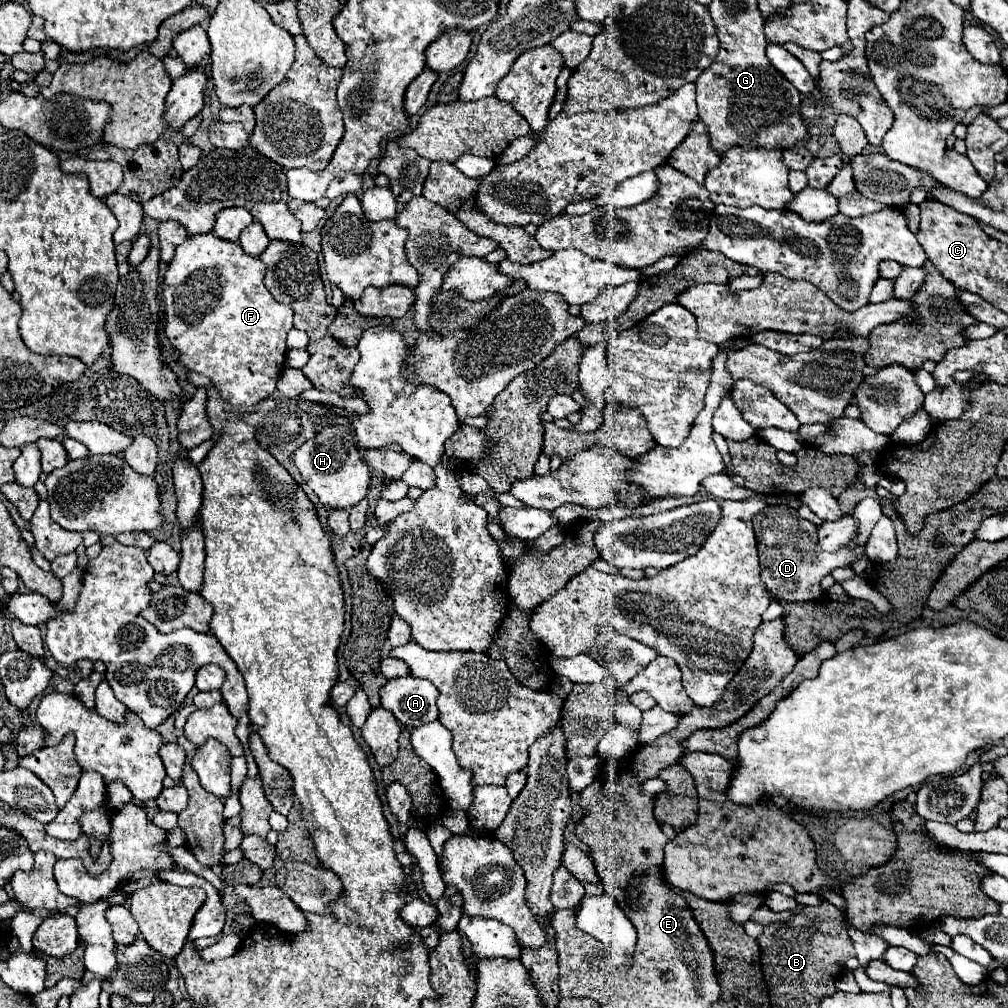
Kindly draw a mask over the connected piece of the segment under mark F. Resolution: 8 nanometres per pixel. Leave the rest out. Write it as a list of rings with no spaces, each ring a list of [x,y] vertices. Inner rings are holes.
[[[207,232],[207,234],[195,234],[189,236],[177,250],[173,260],[169,262],[169,268],[165,272],[165,286],[163,286],[163,312],[165,312],[165,334],[169,336],[171,344],[177,348],[179,352],[179,362],[183,366],[187,366],[193,372],[205,374],[207,378],[211,378],[211,382],[215,384],[215,388],[219,390],[219,394],[229,400],[231,404],[257,404],[261,400],[265,400],[269,394],[275,392],[275,380],[279,376],[279,372],[283,370],[283,354],[285,354],[285,336],[287,332],[293,328],[293,310],[289,306],[283,306],[281,302],[275,302],[275,298],[265,290],[263,286],[263,278],[265,278],[267,268],[263,266],[263,262],[259,262],[259,258],[251,258],[249,254],[243,252],[243,248],[237,242],[231,240],[223,240],[217,238],[215,234]]]

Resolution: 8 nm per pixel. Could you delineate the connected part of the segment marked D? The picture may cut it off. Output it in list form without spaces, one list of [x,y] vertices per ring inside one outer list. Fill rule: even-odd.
[[[863,498],[855,508],[855,518],[859,520],[859,538],[853,546],[847,550],[839,550],[835,554],[825,552],[817,542],[817,530],[813,522],[807,522],[799,516],[797,508],[789,508],[787,504],[777,506],[765,506],[755,516],[755,532],[757,532],[757,544],[759,544],[759,562],[761,562],[761,582],[769,590],[773,598],[779,598],[783,602],[809,602],[819,598],[824,591],[821,588],[821,579],[831,570],[839,566],[849,566],[857,556],[863,556],[863,546],[881,518],[881,500],[879,498]]]

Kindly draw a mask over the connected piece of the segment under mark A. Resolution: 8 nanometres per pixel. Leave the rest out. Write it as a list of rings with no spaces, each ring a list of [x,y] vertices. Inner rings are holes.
[[[411,674],[393,678],[381,688],[381,706],[391,710],[405,728],[417,728],[439,718],[437,690],[431,682]]]

